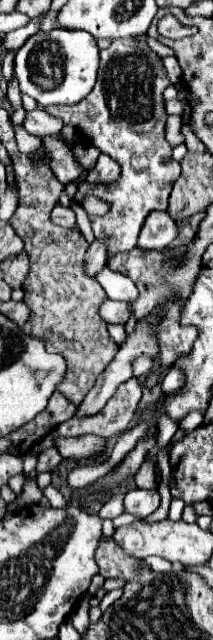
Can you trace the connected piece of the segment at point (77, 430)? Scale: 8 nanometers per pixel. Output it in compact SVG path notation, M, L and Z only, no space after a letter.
M132 377L126 383L122 383L116 393L110 397L110 401L104 405L104 409L92 417L76 417L62 423L62 427L56 427L56 433L50 433L48 439L36 445L36 453L44 447L52 447L54 439L64 437L80 437L80 435L98 435L98 437L110 437L120 431L124 431L130 421L134 419L136 405L142 397L140 383Z

